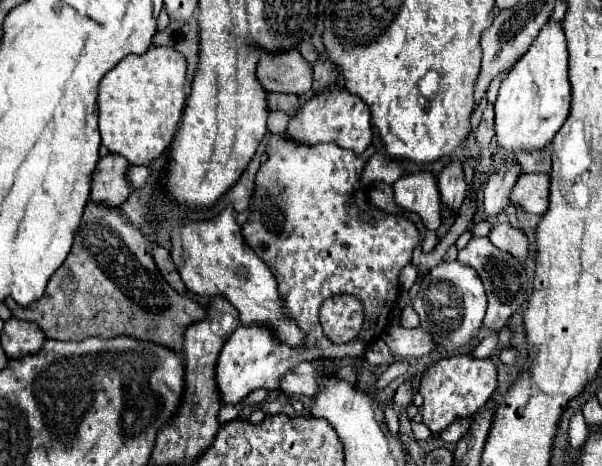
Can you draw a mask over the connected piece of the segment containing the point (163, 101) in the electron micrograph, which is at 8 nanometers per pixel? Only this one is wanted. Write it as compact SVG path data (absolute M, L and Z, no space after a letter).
M150 46L144 54L130 54L120 60L100 82L98 124L102 144L124 156L130 164L154 162L172 142L186 104L186 60L180 52L164 46Z

